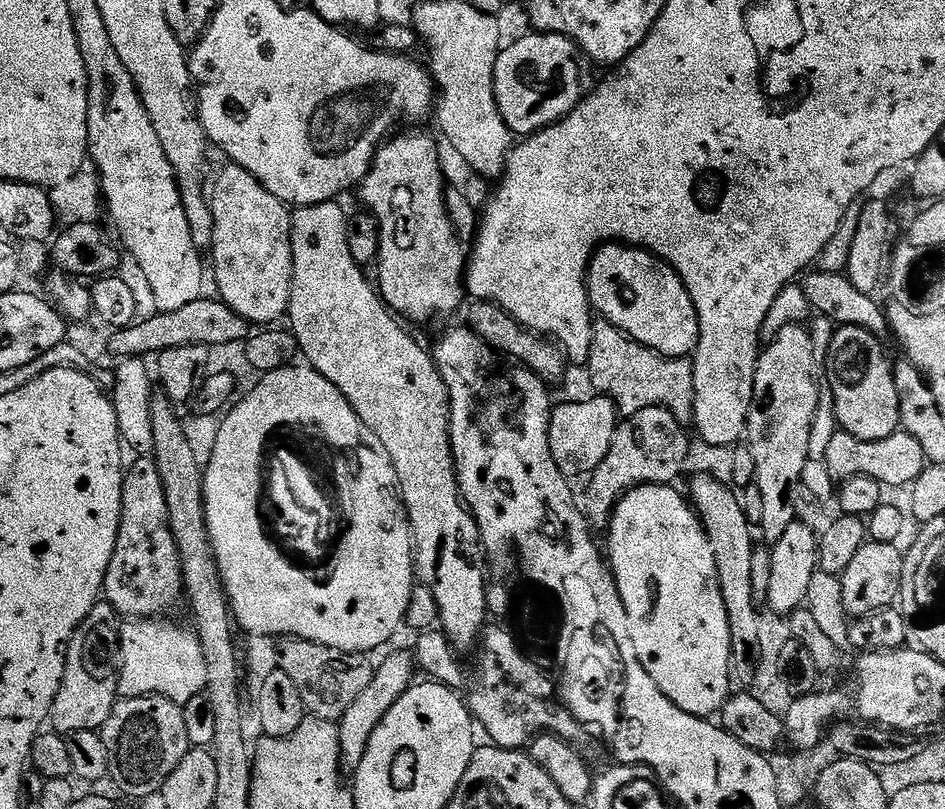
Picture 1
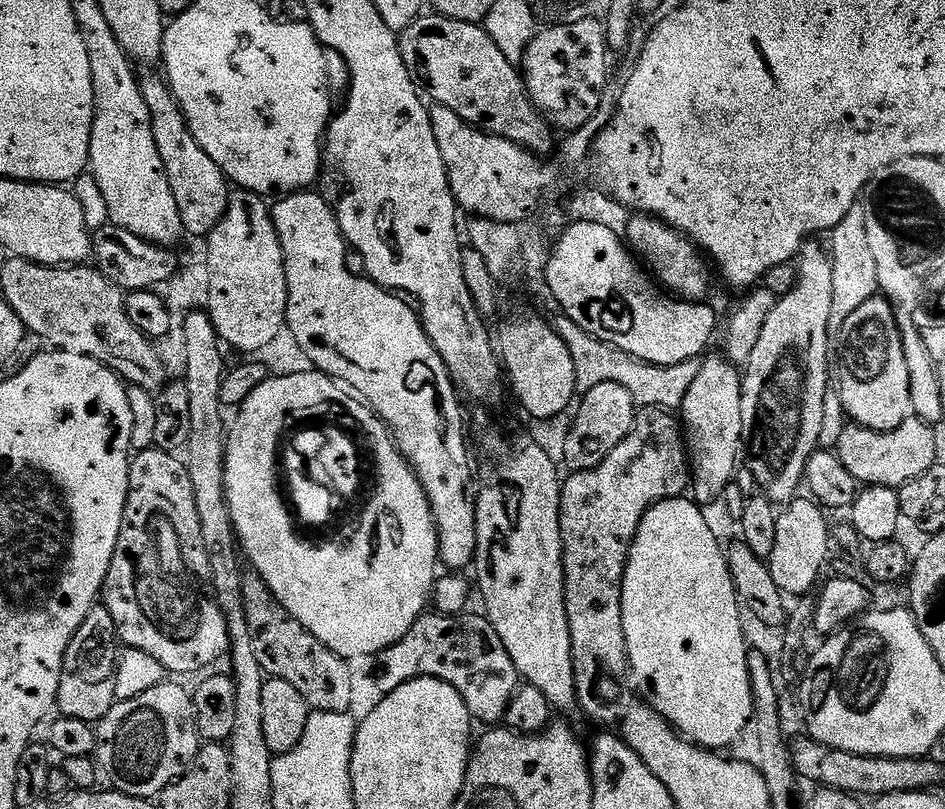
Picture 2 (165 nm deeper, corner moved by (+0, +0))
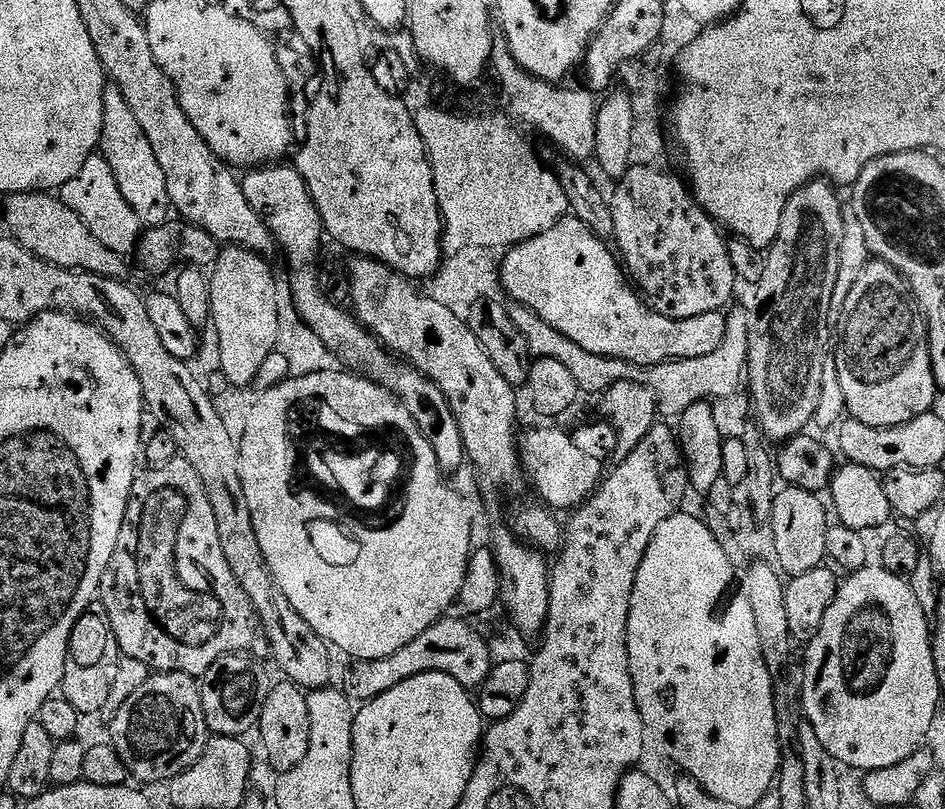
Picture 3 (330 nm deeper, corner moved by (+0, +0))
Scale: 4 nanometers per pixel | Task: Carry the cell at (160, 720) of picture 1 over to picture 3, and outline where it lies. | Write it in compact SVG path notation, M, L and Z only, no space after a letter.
M181 672L149 675L148 681L122 702L110 724L112 749L122 758L129 777L141 780L136 781L141 785L171 782L202 758L210 739L197 677Z

